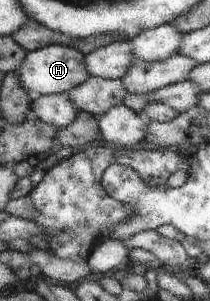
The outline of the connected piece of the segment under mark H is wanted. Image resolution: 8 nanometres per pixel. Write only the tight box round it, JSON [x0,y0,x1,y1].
[18,45,92,95]

